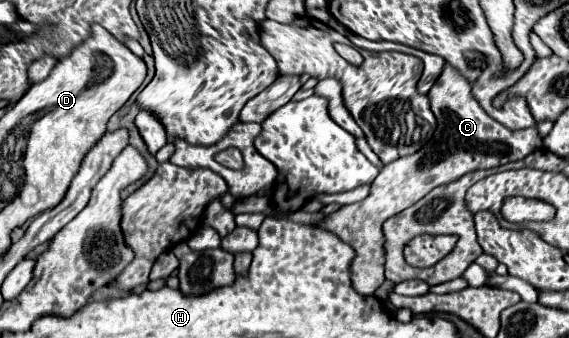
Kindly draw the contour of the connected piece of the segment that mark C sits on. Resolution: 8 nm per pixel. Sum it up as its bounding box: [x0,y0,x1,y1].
[316,64,542,296]

